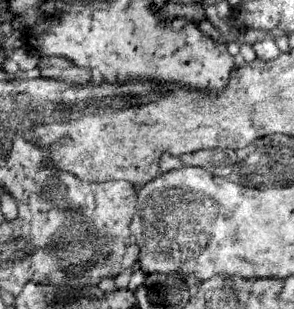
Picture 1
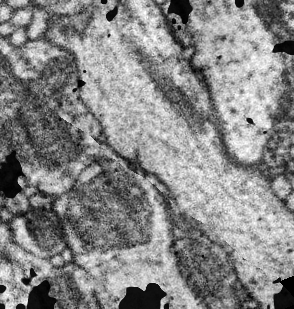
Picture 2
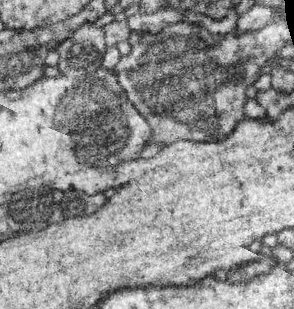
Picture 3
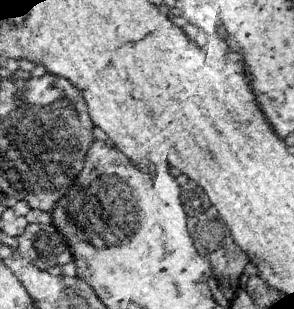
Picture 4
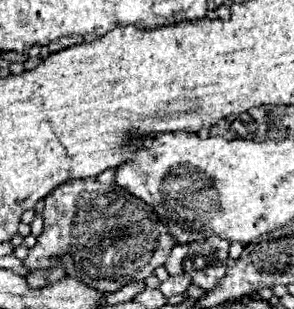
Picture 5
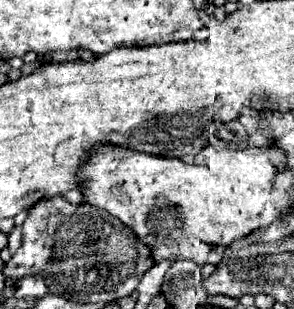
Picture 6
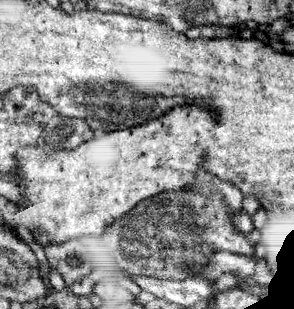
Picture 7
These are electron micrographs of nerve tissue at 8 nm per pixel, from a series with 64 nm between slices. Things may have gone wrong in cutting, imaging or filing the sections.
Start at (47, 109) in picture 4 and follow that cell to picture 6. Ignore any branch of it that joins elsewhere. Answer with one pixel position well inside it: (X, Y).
(81, 252)

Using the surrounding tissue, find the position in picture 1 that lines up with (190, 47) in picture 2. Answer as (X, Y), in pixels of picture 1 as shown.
(93, 65)

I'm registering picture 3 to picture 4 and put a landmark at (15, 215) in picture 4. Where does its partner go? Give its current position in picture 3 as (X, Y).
(114, 36)

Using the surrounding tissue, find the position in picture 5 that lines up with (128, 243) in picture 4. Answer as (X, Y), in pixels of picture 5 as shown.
(228, 184)

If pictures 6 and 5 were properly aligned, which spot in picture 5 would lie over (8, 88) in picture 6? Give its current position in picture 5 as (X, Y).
(18, 79)

